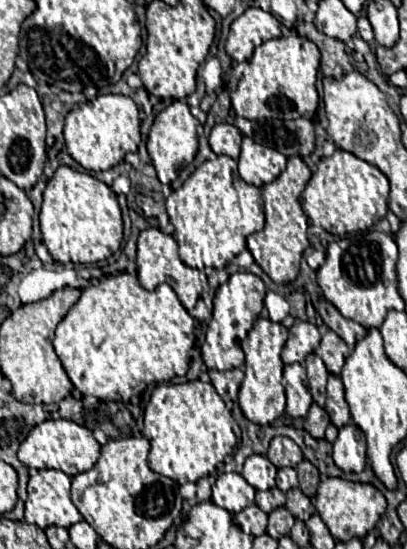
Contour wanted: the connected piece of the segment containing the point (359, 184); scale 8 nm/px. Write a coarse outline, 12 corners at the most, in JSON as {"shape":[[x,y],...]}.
{"shape":[[351,152],[321,158],[299,202],[344,237],[387,214],[389,180]]}

